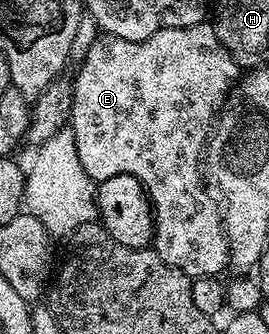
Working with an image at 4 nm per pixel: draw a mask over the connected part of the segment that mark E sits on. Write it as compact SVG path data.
M203 21L191 27L173 27L172 29L160 29L152 33L144 41L124 41L124 37L115 35L99 34L99 39L86 51L86 56L82 59L82 64L78 67L78 77L73 78L74 96L72 97L72 109L68 120L69 130L74 133L76 141L76 153L80 153L80 165L84 165L84 173L93 179L95 184L103 183L108 177L117 175L131 175L140 181L146 188L146 194L150 196L150 206L154 208L154 242L152 250L172 269L180 269L184 274L190 276L191 280L199 279L205 275L221 276L222 270L227 270L230 262L230 250L226 234L222 228L222 212L215 196L208 190L204 182L204 152L206 150L206 140L212 134L212 124L216 119L216 112L220 104L230 93L230 88L238 82L240 78L240 68L228 49L220 41L220 37L215 33L213 26L209 22Z

